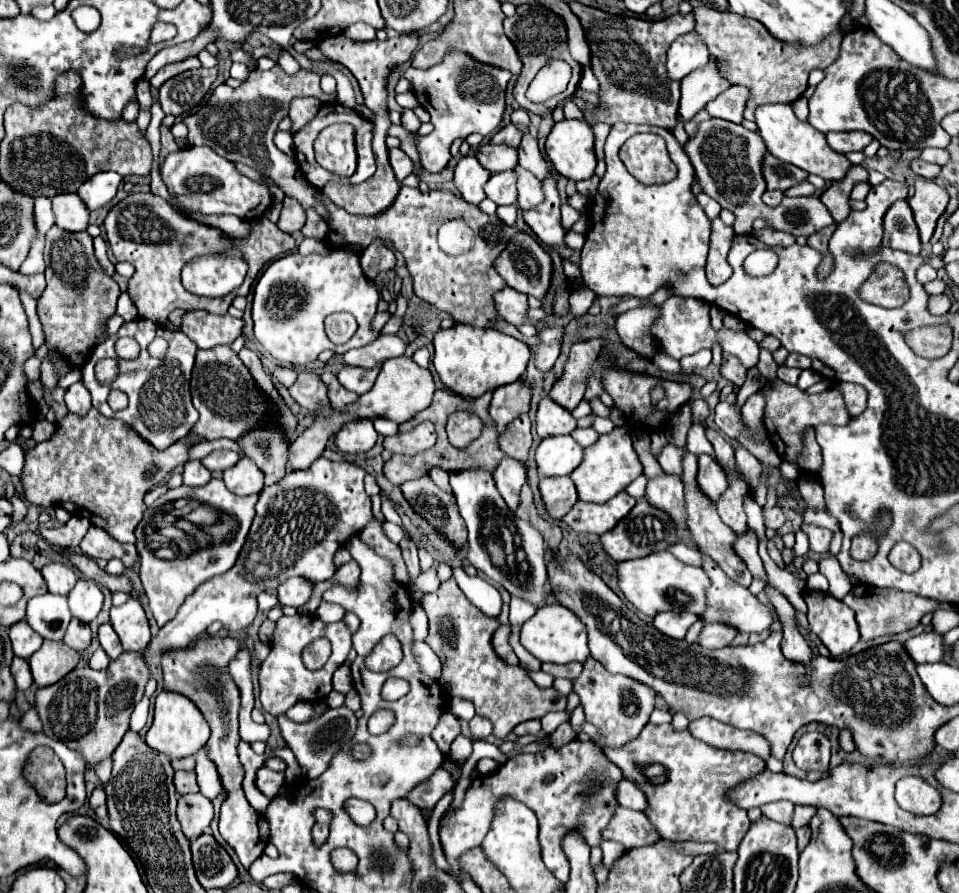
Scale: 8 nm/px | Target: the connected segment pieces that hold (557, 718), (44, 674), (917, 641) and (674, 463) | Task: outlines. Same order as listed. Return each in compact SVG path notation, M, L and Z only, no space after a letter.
M551 711L551 713L547 713L547 715L541 719L543 731L547 731L547 735L551 735L561 723L565 723L565 721L569 721L569 719L571 719L569 711Z
M45 641L43 647L29 659L33 683L47 687L65 677L79 663L79 653L69 649L63 641Z
M935 631L911 637L903 643L903 647L917 665L919 663L937 663L943 657L943 637Z
M667 445L661 455L659 455L659 465L663 467L663 471L671 473L671 471L677 471L681 469L681 457L685 455L685 449L675 449L675 445Z

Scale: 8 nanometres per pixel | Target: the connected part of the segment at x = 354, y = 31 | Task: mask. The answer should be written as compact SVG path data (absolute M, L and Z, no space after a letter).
M353 23L349 29L345 29L345 35L351 37L353 41L371 41L375 39L375 29L365 23Z

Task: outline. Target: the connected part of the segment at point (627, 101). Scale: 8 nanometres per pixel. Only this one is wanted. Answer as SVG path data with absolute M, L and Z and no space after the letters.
M569 1L571 11L579 17L581 27L585 29L585 37L591 49L591 69L595 77L599 79L599 105L593 111L595 121L603 121L607 125L613 125L617 121L623 123L645 123L645 125L657 125L665 129L673 129L677 125L677 109L679 109L679 97L681 97L681 83L669 81L669 75L665 73L665 53L669 45L683 33L689 33L695 29L695 17L693 13L681 15L675 13L665 19L649 21L639 17L627 17L627 15L611 15L607 11L581 5L579 1Z

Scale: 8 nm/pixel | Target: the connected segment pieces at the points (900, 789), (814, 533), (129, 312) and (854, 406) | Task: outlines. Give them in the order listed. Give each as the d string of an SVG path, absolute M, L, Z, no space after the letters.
M903 777L897 783L895 799L905 811L911 811L915 815L929 815L939 809L941 803L939 793L919 777L913 777L913 781L909 781L909 777Z
M803 525L801 529L809 535L811 551L815 551L819 555L827 555L829 553L829 545L831 545L831 539L833 539L833 533L829 529L813 527L813 525Z
M122 292L117 302L116 314L120 315L125 322L138 317L138 311L127 292Z
M837 383L837 387L843 393L847 409L849 409L849 413L853 417L857 417L861 411L865 411L867 391L861 385L857 385L857 383Z

